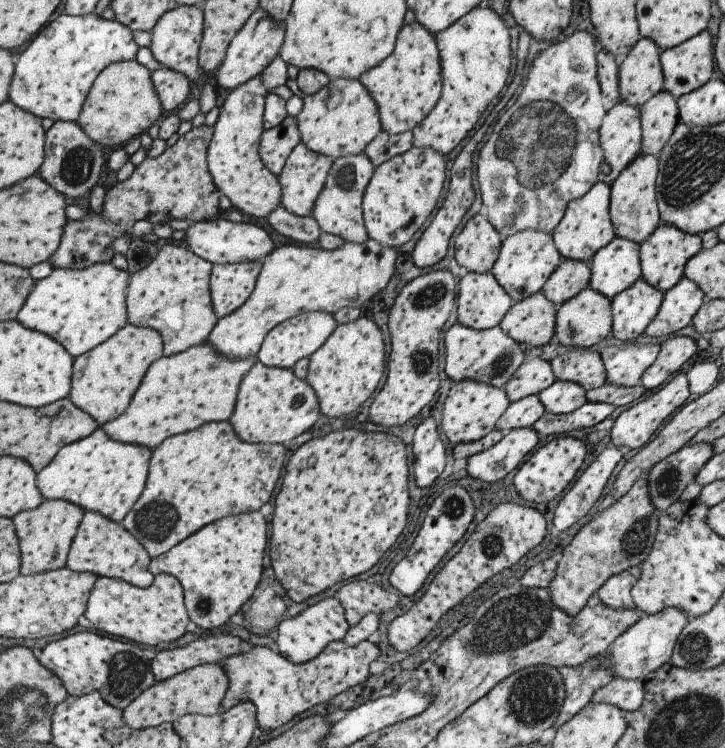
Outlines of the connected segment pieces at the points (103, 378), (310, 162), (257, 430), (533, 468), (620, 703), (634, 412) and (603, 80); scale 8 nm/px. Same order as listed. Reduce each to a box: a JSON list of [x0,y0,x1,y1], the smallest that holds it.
[[69,323,163,426],[278,142,333,217],[229,361,320,446],[514,438,586,503],[594,678,644,712],[610,373,690,452],[597,51,622,111]]

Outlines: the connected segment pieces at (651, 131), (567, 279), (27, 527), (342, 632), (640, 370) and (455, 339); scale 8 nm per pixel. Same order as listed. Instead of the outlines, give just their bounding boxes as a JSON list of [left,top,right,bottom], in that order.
[[640,91,679,155],[542,257,591,306],[13,500,84,575],[273,597,349,664],[600,342,660,387],[444,322,525,388]]

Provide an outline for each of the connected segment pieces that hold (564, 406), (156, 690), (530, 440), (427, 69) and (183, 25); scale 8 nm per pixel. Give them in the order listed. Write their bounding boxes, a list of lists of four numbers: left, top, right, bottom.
[[538,381,587,414],[124,663,228,730],[466,427,538,482],[360,22,442,135],[149,5,203,82]]

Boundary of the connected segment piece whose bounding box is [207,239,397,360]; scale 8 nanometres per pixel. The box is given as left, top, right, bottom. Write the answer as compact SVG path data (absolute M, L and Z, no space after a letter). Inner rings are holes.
M374 240L345 242L336 250L284 244L262 260L262 269L252 295L241 308L218 319L207 343L228 360L257 356L266 336L279 324L309 311L334 315L344 307L364 308L390 282L396 270L397 250Z

